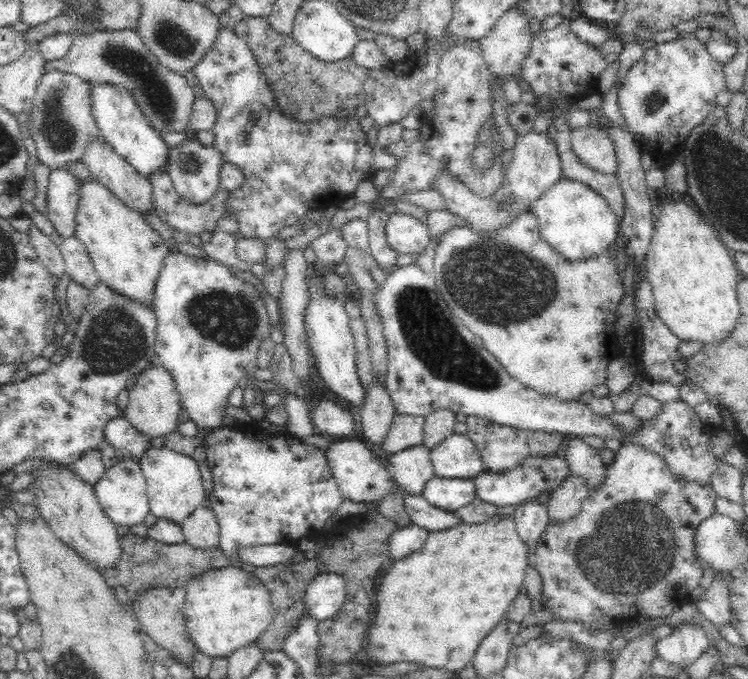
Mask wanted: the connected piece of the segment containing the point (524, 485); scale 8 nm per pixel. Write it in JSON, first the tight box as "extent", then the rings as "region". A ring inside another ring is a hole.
{"extent":[474,453,571,506],"region":[[[556,453],[551,455],[528,455],[522,462],[522,466],[506,470],[506,472],[492,473],[483,471],[474,478],[476,496],[484,502],[499,506],[518,506],[532,498],[538,498],[544,492],[556,490],[571,476],[571,469],[567,464],[566,457],[560,457]]]}

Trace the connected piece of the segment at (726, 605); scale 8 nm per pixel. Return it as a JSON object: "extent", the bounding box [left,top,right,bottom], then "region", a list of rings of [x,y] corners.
{"extent":[696,573,731,630],"region":[[[718,573],[710,586],[705,590],[704,595],[698,602],[696,602],[696,606],[698,610],[714,624],[714,626],[718,627],[718,630],[721,630],[722,627],[726,623],[731,622],[731,602],[729,599],[729,582],[730,575],[724,575],[722,573]]]}

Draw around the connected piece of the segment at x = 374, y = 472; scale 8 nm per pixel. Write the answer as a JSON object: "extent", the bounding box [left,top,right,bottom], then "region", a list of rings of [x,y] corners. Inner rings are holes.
{"extent":[325,438,394,503],"region":[[[333,438],[330,439],[325,452],[328,467],[332,471],[332,477],[338,483],[340,492],[352,502],[377,503],[394,487],[394,478],[388,471],[383,456],[376,451],[370,451],[364,442],[351,440],[351,438]]]}

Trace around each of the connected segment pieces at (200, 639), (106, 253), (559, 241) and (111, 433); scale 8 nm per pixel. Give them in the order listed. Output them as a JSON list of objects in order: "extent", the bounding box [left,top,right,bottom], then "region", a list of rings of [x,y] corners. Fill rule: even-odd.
[{"extent":[184,565,274,658],"region":[[[234,565],[199,574],[184,589],[185,628],[196,648],[212,658],[230,656],[241,646],[254,643],[272,622],[274,607],[270,591],[254,573]]]},{"extent":[74,178,169,305],"region":[[[94,178],[90,182],[79,180],[79,198],[74,235],[84,243],[99,280],[108,287],[112,287],[114,291],[126,295],[138,303],[152,305],[153,288],[162,268],[163,260],[169,253],[166,241],[162,239],[158,231],[150,227],[145,217],[124,205],[115,194],[110,192],[108,187]]]},{"extent":[532,177,619,262],"region":[[[562,177],[532,205],[544,240],[570,262],[605,254],[615,244],[619,231],[617,216],[612,213],[605,198],[576,180]]]},{"extent":[104,417,151,457],"region":[[[125,417],[112,418],[104,432],[106,445],[141,457],[151,448],[151,437],[141,434]]]}]

